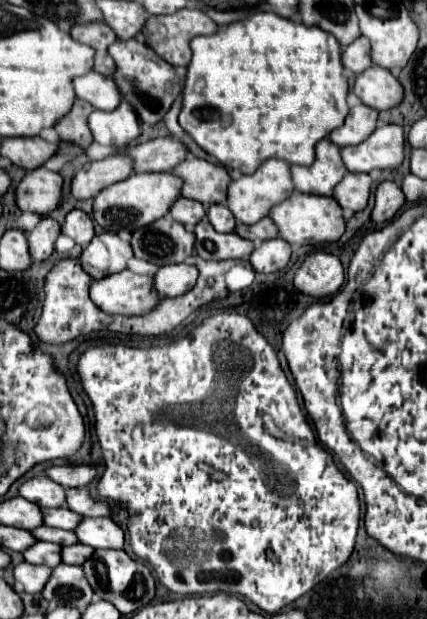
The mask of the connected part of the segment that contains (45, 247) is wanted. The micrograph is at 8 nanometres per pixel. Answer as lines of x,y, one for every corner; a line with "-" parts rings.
50,216
42,218
40,224
28,232
32,260
42,262
42,260
50,258
50,254
54,252
54,242
58,236
60,236
60,224
56,220
52,220

